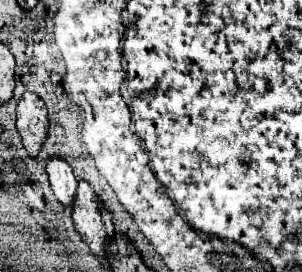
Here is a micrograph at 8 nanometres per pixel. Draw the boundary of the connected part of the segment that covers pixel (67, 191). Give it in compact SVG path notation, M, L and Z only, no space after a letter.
M52 156L46 160L46 172L50 176L50 184L54 190L54 196L64 204L64 206L72 206L74 194L76 194L76 178L72 174L72 166L60 158L60 156Z

